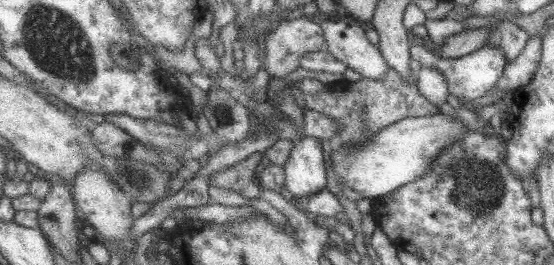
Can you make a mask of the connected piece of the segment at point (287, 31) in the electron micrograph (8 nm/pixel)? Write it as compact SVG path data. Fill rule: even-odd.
M297 16L288 17L282 21L271 33L266 35L266 42L262 69L265 69L270 79L285 78L286 74L290 74L290 72L301 67L300 61L306 55L327 48L325 30L320 24L320 19L306 19Z

